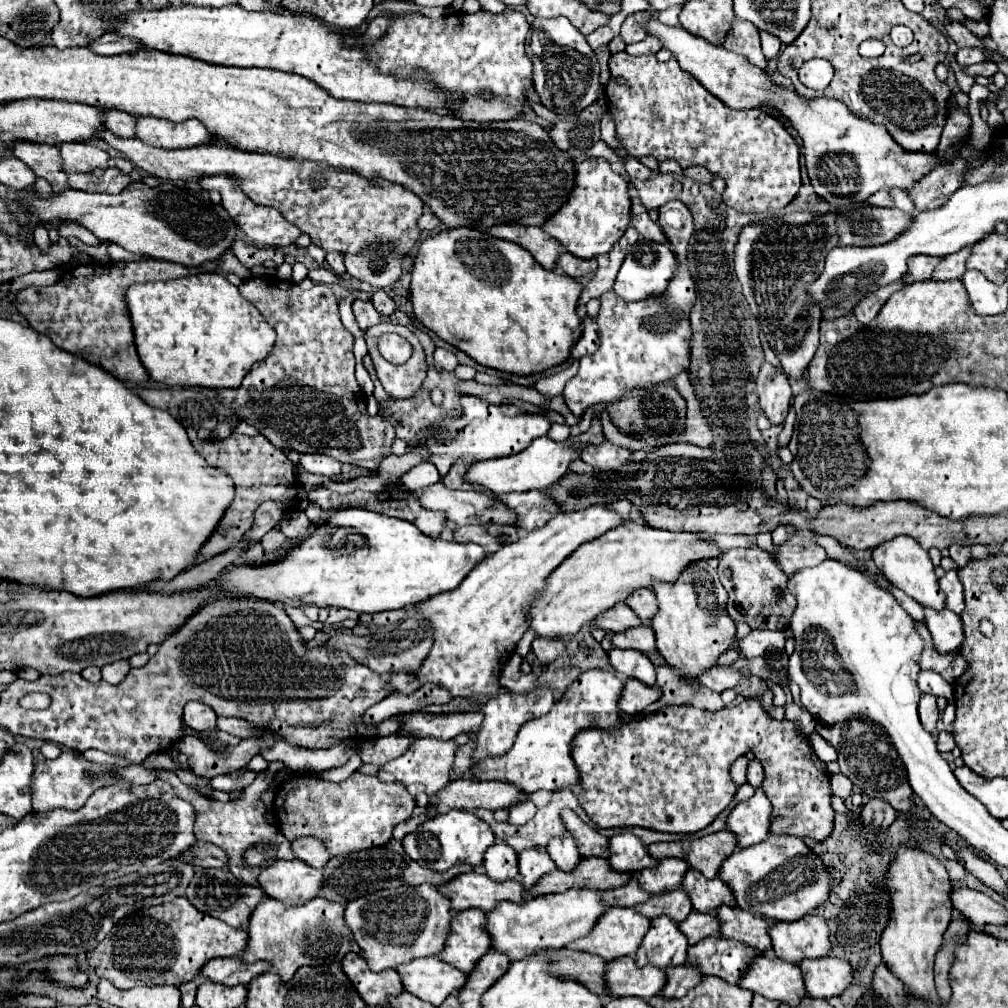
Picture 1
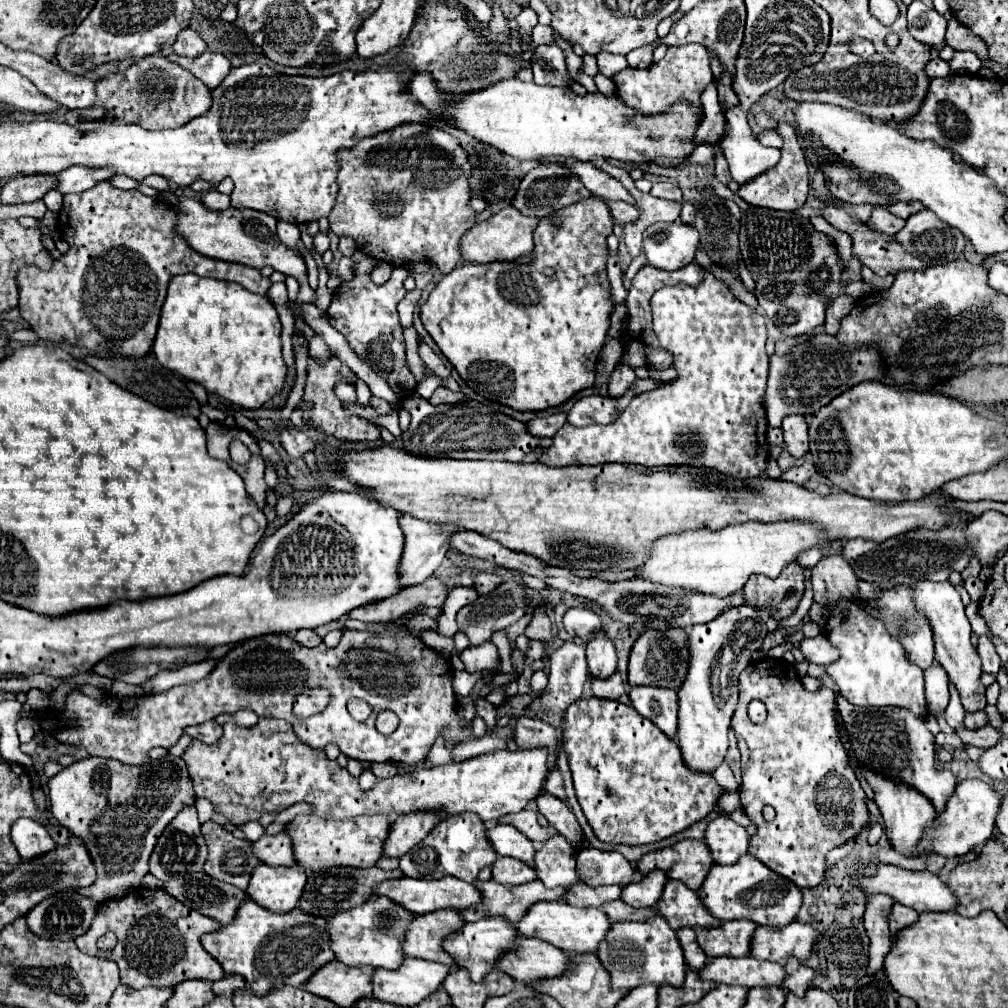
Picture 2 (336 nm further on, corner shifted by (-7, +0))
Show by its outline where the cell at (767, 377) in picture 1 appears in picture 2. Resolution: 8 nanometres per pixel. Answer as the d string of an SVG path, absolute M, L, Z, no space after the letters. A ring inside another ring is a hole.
M790 414L782 420L784 444L792 456L802 456L808 452L808 424L802 414Z

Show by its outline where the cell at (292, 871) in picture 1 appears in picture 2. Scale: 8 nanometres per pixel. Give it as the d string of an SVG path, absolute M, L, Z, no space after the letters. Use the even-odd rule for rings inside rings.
M260 864L260 868L254 868L246 892L254 902L272 912L288 912L298 906L304 884L306 874L300 868Z

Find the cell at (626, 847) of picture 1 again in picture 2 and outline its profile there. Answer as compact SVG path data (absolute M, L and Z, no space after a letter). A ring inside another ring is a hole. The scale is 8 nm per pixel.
M584 848L578 852L576 872L584 884L604 886L640 882L642 874L620 852L604 852L596 848Z

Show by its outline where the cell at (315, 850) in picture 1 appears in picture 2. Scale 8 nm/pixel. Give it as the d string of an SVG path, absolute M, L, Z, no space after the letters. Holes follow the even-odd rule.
M280 832L274 836L262 836L254 842L256 856L270 866L298 866L292 852L292 838L288 832Z

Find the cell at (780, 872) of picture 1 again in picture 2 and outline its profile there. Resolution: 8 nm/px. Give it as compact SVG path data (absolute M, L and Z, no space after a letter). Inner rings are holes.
M752 854L740 856L740 860L732 866L714 864L710 874L706 876L704 886L698 892L700 892L700 898L706 902L706 908L718 920L746 918L760 926L784 928L786 924L796 920L796 914L802 906L802 890L792 880L764 866Z

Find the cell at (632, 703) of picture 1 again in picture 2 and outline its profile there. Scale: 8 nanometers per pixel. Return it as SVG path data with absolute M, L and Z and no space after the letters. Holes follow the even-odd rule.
M618 672L612 674L608 680L592 680L592 692L598 698L608 698L608 700L618 700L622 704L630 704L630 698L626 694L626 688Z

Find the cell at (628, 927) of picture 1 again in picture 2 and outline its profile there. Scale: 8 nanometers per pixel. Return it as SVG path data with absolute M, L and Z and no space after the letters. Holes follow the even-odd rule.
M558 900L552 904L536 904L536 908L532 908L532 912L528 912L528 916L524 916L524 922L520 922L516 928L522 936L540 938L568 952L570 956L576 956L576 954L594 954L598 950L600 940L604 940L604 936L608 934L610 926L612 924L602 910L576 908L564 900Z

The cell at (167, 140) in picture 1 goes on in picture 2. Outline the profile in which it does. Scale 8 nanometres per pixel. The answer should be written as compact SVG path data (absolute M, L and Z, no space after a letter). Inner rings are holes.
M144 56L122 72L108 74L96 84L96 104L88 110L68 110L66 122L82 132L104 124L140 124L144 130L180 128L210 110L210 90L188 70L164 56Z

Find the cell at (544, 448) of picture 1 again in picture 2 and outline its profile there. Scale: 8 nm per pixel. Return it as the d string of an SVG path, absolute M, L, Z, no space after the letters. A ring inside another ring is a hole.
M400 514L400 526L406 536L404 544L404 556L400 562L400 574L402 574L402 588L414 586L424 582L428 576L434 574L434 570L444 562L446 552L450 550L450 536L452 530L458 530L454 524L438 524L432 520L418 520L412 514Z

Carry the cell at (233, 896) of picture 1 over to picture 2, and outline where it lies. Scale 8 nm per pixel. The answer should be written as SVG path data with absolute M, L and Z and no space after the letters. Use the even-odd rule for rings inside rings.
M194 872L164 882L164 890L184 906L218 920L228 926L234 922L238 906L248 900L248 894L232 884L224 884L206 872Z

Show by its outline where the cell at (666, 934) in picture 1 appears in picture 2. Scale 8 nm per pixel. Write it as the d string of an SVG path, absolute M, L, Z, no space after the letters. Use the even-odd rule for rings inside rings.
M658 914L644 922L616 922L612 924L608 938L600 942L598 958L612 976L612 990L636 988L640 984L672 984L682 986L686 976L686 962L676 932Z

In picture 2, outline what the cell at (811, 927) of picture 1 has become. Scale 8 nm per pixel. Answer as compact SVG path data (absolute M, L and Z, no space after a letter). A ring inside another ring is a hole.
M792 922L784 928L758 926L752 936L752 956L784 964L788 956L808 960L818 940L816 928L802 922Z

